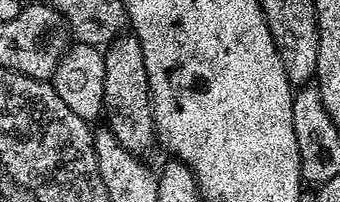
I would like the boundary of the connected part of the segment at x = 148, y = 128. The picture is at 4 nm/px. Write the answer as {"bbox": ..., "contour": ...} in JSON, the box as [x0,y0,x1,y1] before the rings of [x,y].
{"bbox":[104,33,155,153],"contour":[[[123,33],[109,44],[104,51],[104,119],[107,119],[108,130],[124,145],[124,149],[135,153],[143,153],[150,146],[155,146],[154,110],[150,100],[148,85],[148,69],[144,69],[144,49],[140,49],[140,41],[132,33]]]}

